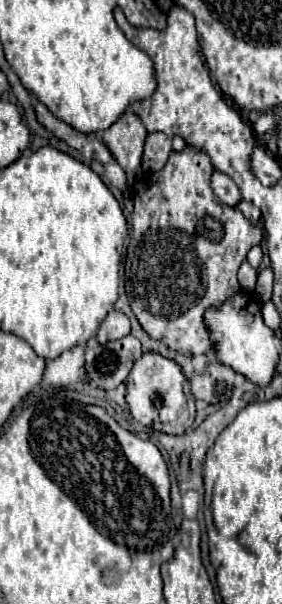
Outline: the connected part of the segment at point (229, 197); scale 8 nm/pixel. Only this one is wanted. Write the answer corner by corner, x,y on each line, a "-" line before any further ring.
214,172
214,176
212,176
212,190
214,190
214,194
224,202
224,204
228,204
228,206
236,206
240,200
242,200
242,196
240,196
240,190
238,190
238,186
234,184
234,180
230,180
230,176
226,176
226,174
222,174
222,172

